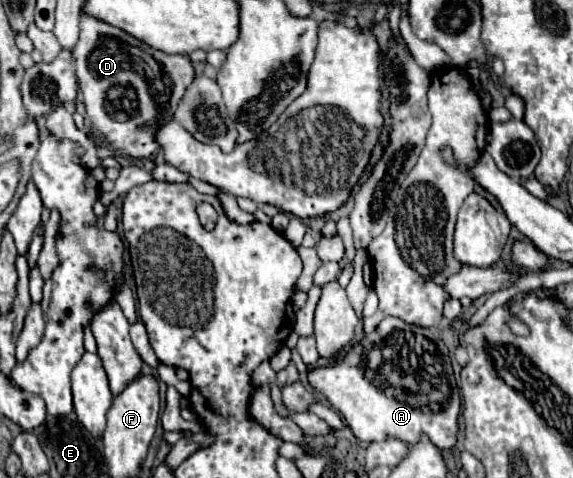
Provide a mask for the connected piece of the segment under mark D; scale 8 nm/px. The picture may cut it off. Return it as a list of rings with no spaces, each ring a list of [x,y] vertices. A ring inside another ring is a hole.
[[[88,16],[80,20],[80,40],[72,54],[92,126],[104,134],[112,150],[120,150],[130,158],[150,158],[158,150],[154,132],[174,116],[188,82],[194,78],[190,58],[154,50],[124,30]]]

